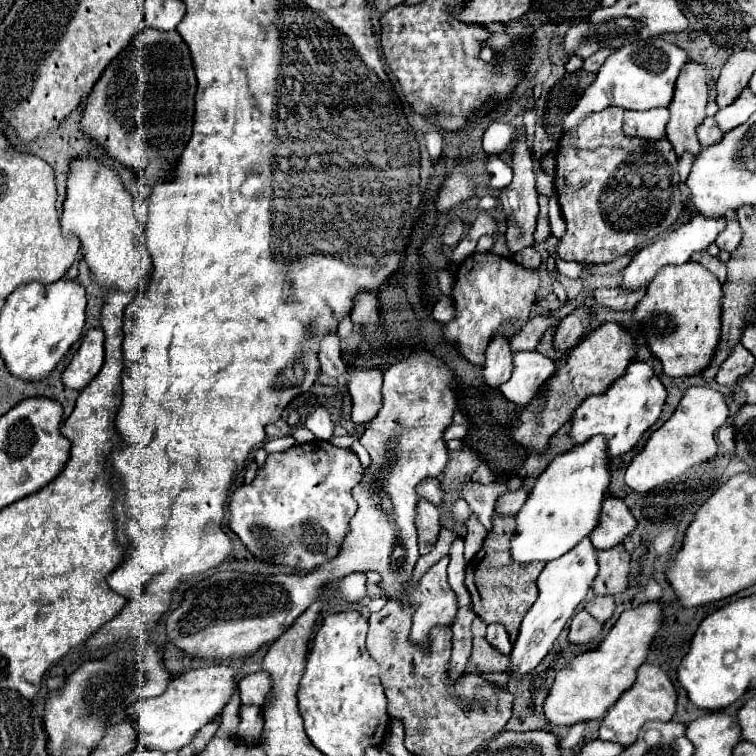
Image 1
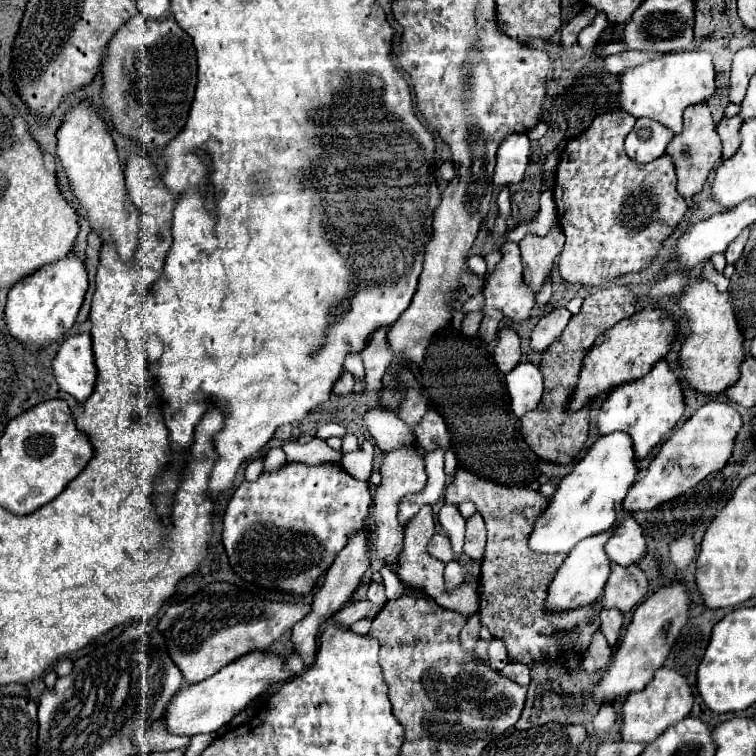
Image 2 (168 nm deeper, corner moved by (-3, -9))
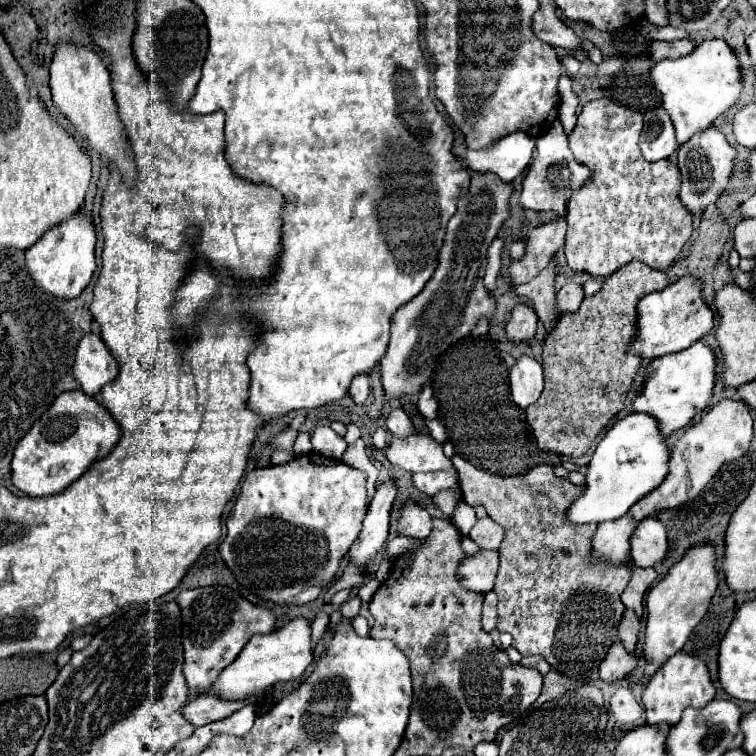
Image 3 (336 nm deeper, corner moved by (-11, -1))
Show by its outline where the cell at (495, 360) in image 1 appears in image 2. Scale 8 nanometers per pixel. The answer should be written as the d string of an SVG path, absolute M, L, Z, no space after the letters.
M504 327L498 333L498 343L494 349L494 361L498 369L502 373L510 373L520 363L520 355L520 337L512 329Z

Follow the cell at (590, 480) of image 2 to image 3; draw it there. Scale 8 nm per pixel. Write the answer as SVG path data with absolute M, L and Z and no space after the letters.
M630 413L624 419L618 419L598 443L588 463L584 491L568 507L566 519L572 525L620 519L638 499L664 481L668 473L668 457L670 449L666 447L666 439L658 433L654 417L646 413Z

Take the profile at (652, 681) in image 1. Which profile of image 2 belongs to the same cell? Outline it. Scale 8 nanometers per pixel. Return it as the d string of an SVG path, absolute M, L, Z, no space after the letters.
M660 667L652 679L652 683L636 693L630 693L622 705L622 741L636 741L636 743L650 743L654 741L658 735L662 735L670 725L674 725L676 721L684 719L690 715L694 705L694 695L692 689L686 681L684 675L668 669L668 667Z

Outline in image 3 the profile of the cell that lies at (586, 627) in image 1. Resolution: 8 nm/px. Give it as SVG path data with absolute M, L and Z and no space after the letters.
M616 641L612 645L612 649L606 653L604 661L600 663L600 679L604 681L616 681L626 677L628 673L632 673L632 669L636 667L636 659L634 655L630 655L624 645L620 641Z

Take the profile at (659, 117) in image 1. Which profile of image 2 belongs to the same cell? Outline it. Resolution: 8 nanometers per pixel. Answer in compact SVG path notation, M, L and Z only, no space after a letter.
M638 119L626 137L626 153L636 163L650 163L666 153L674 133L652 119Z

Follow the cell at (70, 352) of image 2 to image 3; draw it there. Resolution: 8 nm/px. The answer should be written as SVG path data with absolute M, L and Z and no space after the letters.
M86 333L78 341L74 359L74 379L80 383L82 391L90 397L98 395L100 389L110 383L118 373L118 365L110 355L108 347L96 333Z

